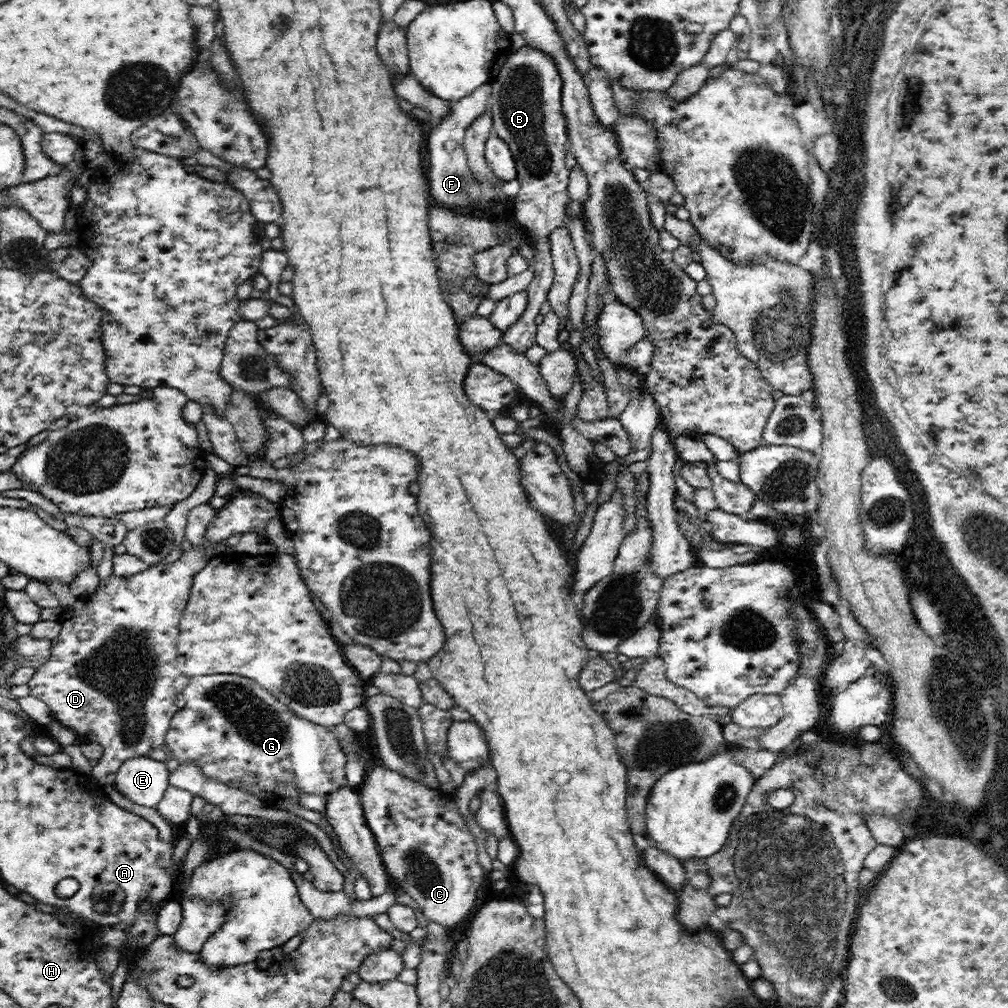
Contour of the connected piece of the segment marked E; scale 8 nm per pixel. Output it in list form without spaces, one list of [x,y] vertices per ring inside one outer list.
[[[150,757],[133,758],[120,767],[114,785],[124,797],[153,810],[171,783],[170,773],[166,762]]]

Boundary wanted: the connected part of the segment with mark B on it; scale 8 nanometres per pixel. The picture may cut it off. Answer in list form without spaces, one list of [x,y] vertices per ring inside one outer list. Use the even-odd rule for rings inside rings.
[[[527,44],[512,52],[491,85],[493,91],[489,106],[493,130],[513,150],[518,167],[517,180],[521,183],[515,202],[515,219],[526,227],[527,240],[532,244],[534,252],[531,266],[536,269],[536,274],[527,286],[528,308],[510,328],[503,331],[502,340],[512,352],[525,356],[528,349],[537,343],[540,325],[534,320],[540,314],[540,306],[547,300],[554,276],[552,236],[568,224],[571,172],[566,169],[565,155],[569,138],[567,118],[562,106],[565,80],[561,64],[553,54],[541,47]]]

